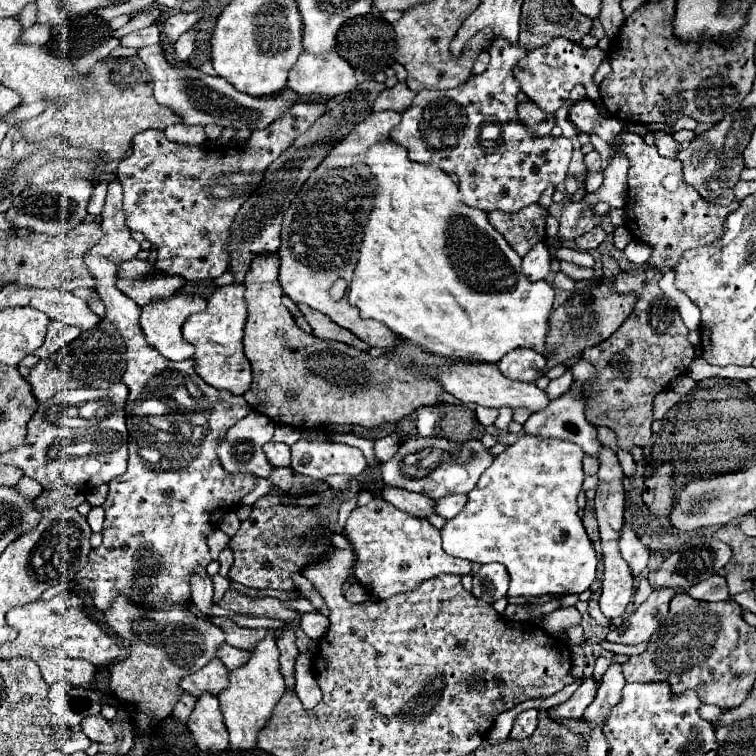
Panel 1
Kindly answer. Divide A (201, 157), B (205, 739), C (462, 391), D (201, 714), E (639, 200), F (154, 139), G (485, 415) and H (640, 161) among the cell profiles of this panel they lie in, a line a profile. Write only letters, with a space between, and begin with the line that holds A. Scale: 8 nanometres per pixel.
A F
B D
C
E H
G

